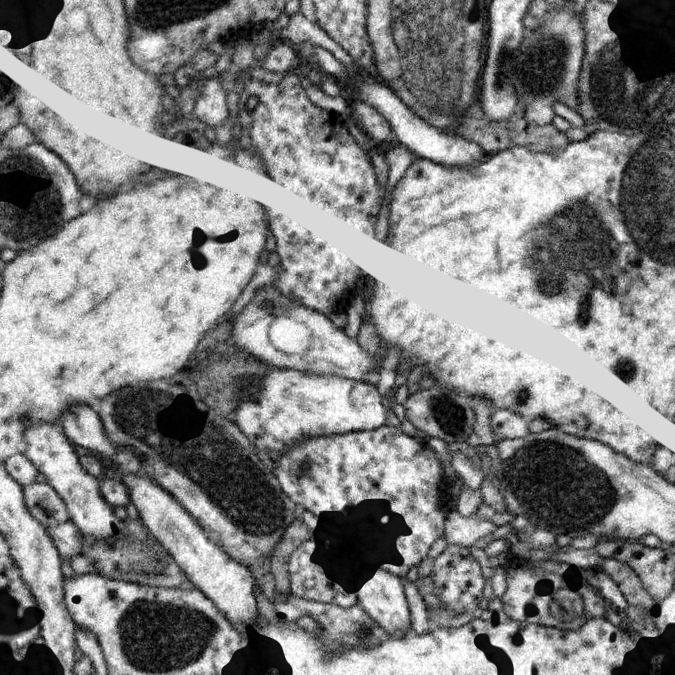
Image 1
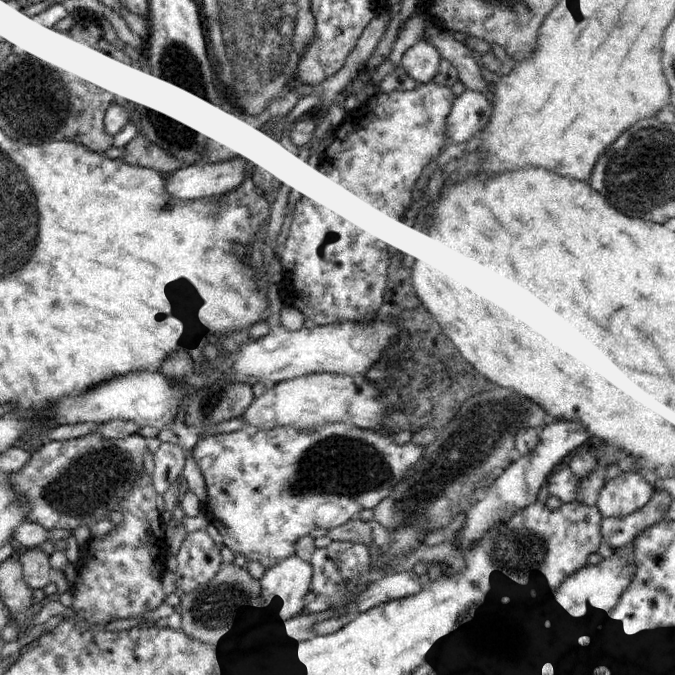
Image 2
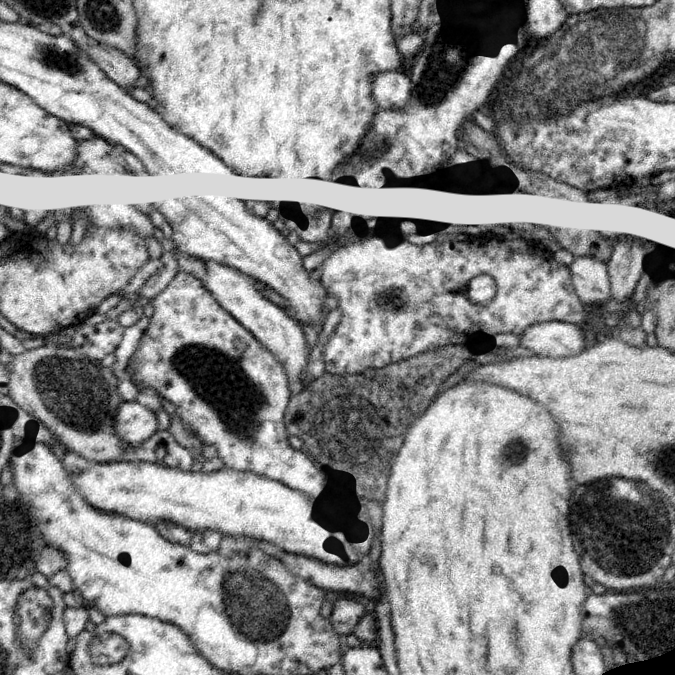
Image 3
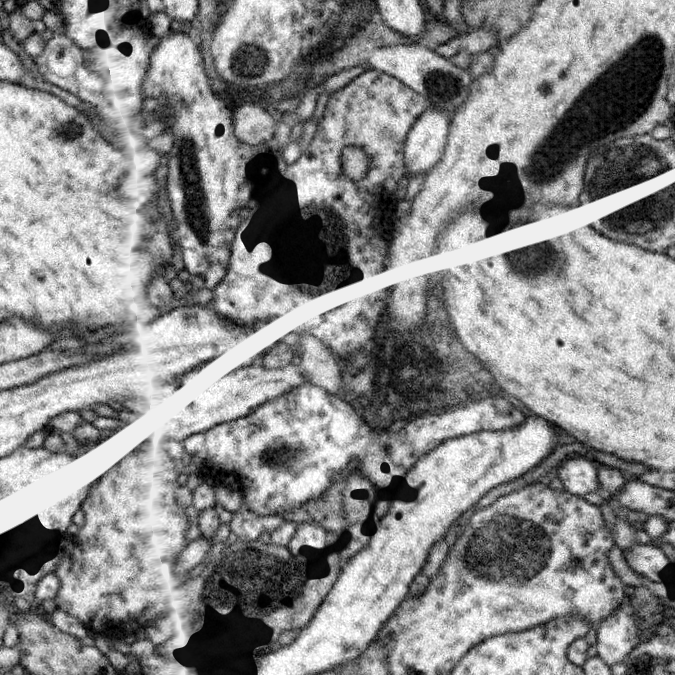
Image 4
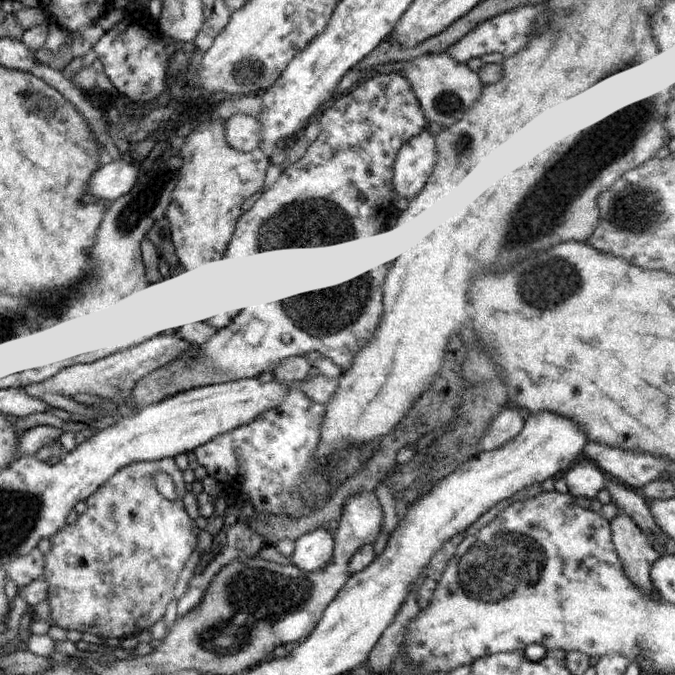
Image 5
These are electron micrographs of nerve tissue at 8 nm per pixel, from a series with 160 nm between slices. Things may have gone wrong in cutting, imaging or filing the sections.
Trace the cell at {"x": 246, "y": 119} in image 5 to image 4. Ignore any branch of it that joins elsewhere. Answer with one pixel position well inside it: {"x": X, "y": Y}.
{"x": 253, "y": 125}

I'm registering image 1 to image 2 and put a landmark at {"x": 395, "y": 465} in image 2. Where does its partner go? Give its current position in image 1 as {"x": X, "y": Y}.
{"x": 268, "y": 464}

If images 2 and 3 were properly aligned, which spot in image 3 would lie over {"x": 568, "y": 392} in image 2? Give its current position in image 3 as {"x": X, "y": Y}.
{"x": 418, "y": 570}

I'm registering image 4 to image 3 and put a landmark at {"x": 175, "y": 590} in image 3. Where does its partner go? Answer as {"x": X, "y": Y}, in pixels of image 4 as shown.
{"x": 463, "y": 613}

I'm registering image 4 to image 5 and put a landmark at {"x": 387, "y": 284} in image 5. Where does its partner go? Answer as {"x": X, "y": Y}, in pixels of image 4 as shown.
{"x": 376, "y": 257}

